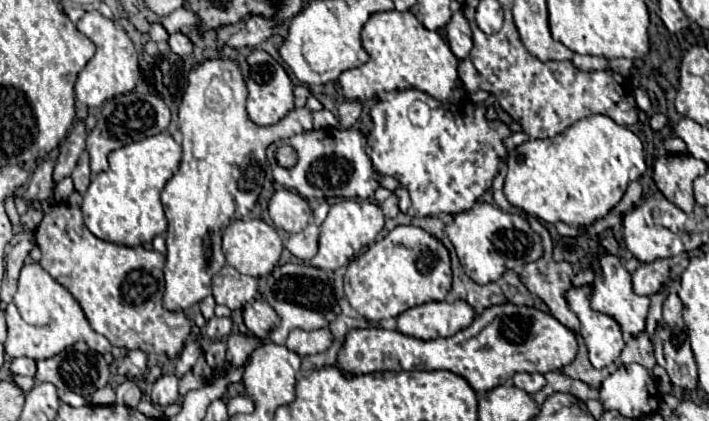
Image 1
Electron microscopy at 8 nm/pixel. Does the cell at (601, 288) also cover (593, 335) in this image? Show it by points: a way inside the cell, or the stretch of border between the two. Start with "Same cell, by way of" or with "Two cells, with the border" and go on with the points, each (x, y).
Two cells, with the border (587, 285), (590, 289), (589, 301), (591, 307), (598, 312), (602, 312), (602, 314), (607, 314), (614, 318), (620, 325), (624, 336), (626, 336)

